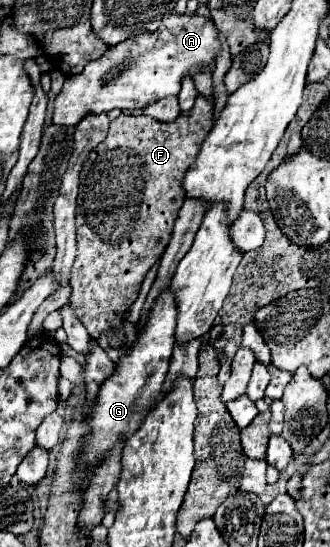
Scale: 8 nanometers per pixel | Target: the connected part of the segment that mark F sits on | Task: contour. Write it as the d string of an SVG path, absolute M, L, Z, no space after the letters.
M198 94L192 110L182 112L174 122L158 122L150 116L128 116L122 114L110 124L108 138L100 142L82 164L80 170L80 194L76 208L76 228L78 228L78 256L72 268L72 308L86 326L92 338L108 326L118 324L126 310L138 298L142 280L146 272L160 260L164 248L170 242L174 220L184 204L184 190L180 186L190 162L198 154L202 138L214 126L214 102Z

